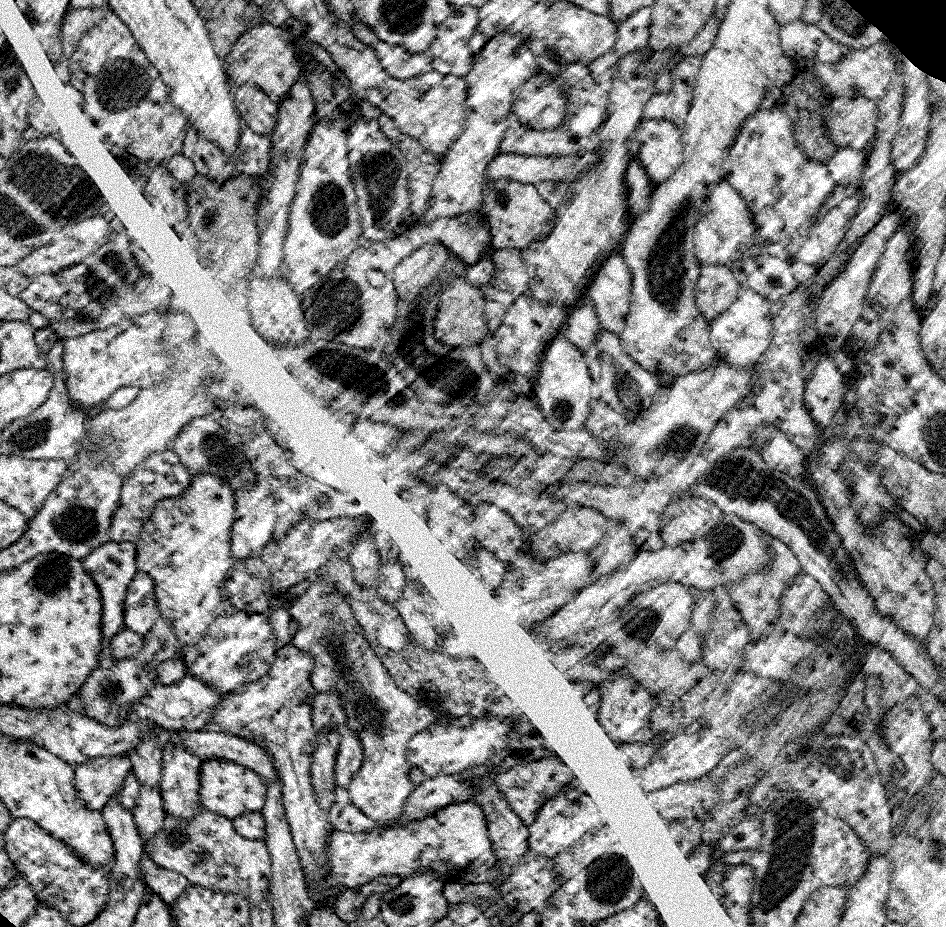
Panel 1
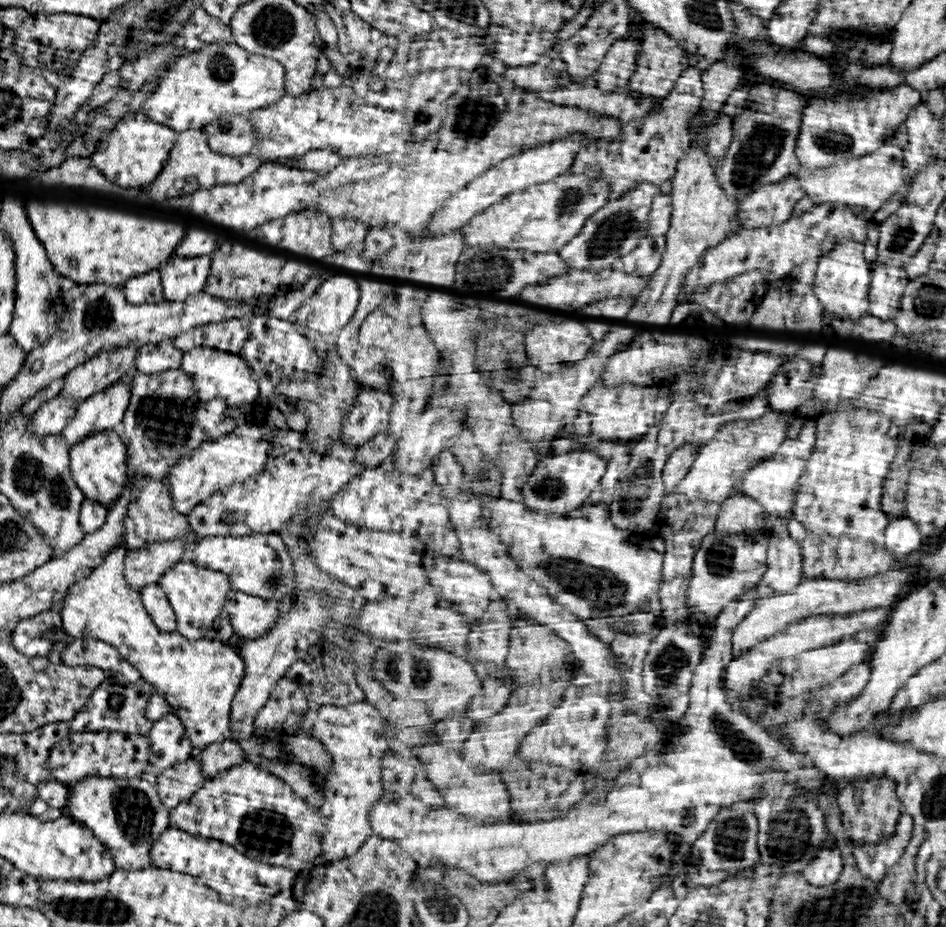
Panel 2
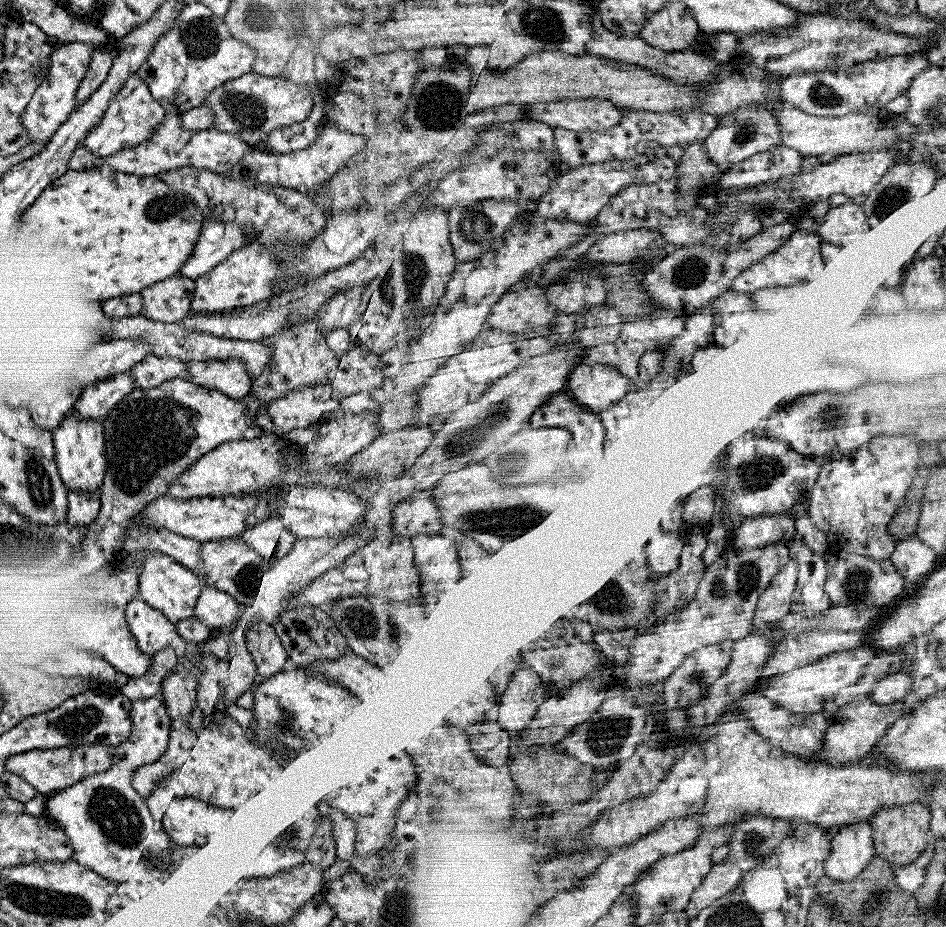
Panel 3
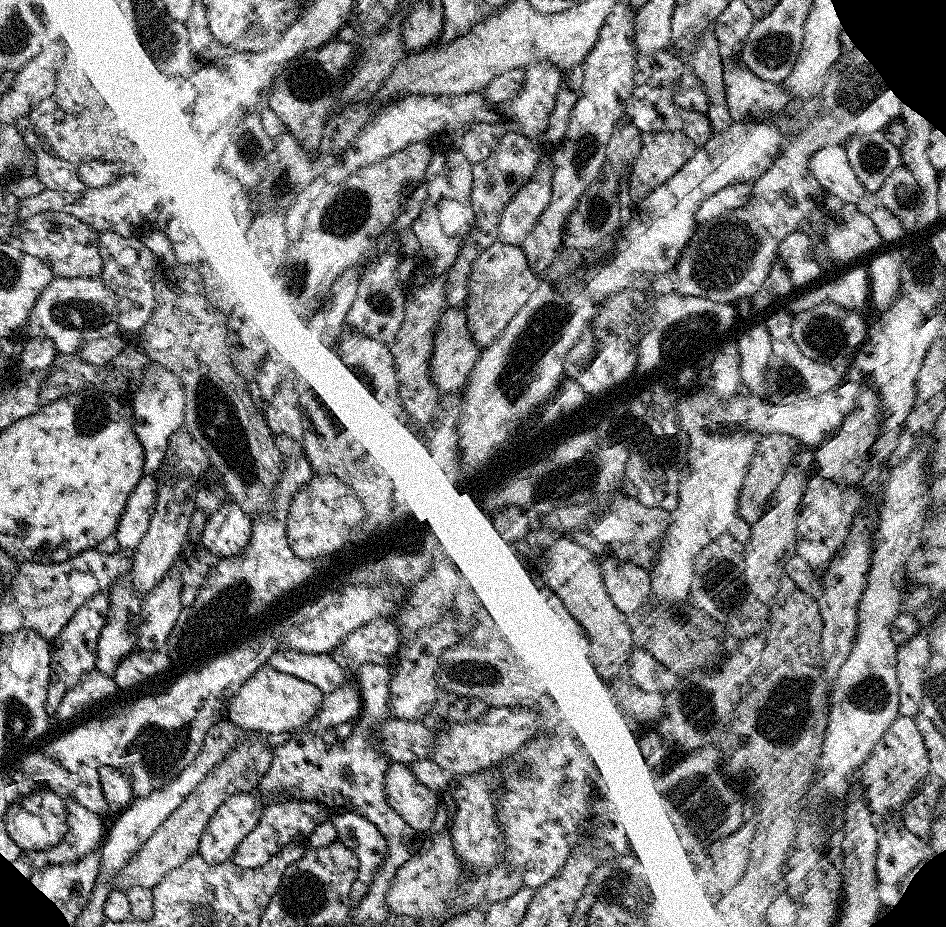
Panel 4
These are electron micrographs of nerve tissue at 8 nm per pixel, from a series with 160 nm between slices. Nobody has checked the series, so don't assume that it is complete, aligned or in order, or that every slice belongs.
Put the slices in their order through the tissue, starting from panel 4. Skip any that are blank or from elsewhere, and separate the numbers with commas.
4, 3, 2, 1

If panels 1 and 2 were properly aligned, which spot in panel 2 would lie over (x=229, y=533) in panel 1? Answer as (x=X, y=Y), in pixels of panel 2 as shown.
(x=283, y=306)

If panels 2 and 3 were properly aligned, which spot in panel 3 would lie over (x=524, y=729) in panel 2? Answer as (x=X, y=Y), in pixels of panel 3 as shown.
(x=551, y=741)

